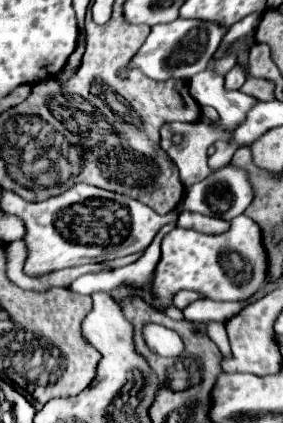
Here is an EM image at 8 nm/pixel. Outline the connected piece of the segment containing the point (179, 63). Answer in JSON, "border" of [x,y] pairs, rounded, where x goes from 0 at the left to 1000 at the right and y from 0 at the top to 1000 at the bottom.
{"border":[[[622,45],[587,59],[544,59],[509,106],[466,135],[459,158],[495,163],[544,191],[594,191],[594,187],[671,191],[693,173],[721,168],[742,154],[792,83],[799,83],[792,64],[686,45]]]}

